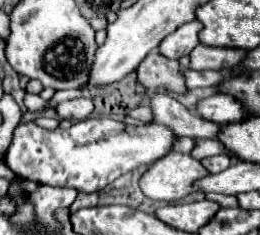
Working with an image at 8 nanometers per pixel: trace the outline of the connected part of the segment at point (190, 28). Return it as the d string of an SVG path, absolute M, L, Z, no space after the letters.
M197 20L179 26L175 32L171 32L169 36L163 38L163 42L159 44L159 52L171 60L189 56L191 50L199 44L199 40L197 40L199 30L201 30L201 24Z

